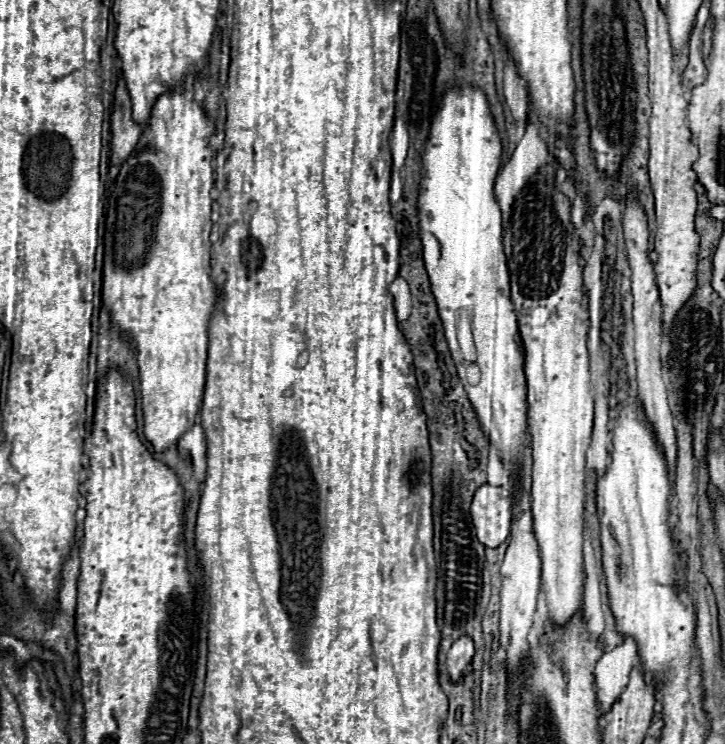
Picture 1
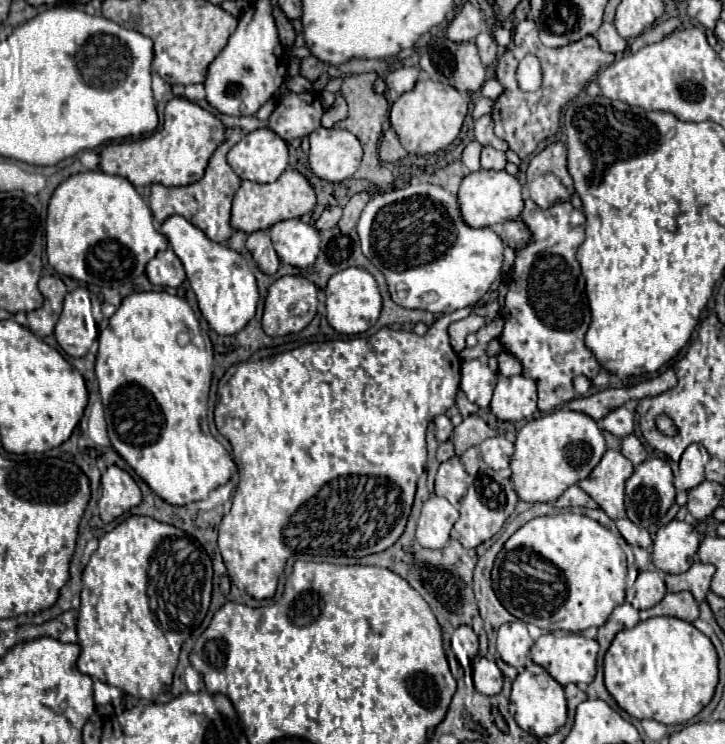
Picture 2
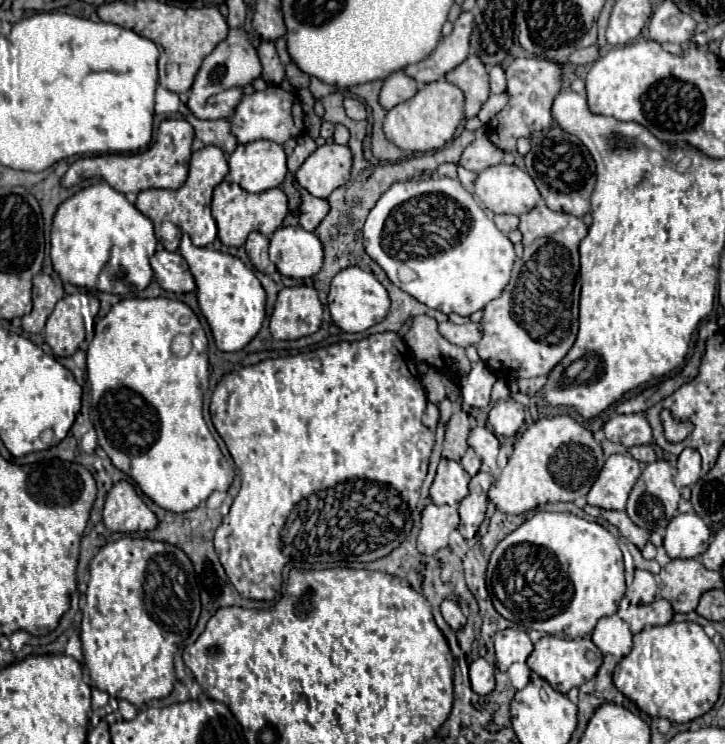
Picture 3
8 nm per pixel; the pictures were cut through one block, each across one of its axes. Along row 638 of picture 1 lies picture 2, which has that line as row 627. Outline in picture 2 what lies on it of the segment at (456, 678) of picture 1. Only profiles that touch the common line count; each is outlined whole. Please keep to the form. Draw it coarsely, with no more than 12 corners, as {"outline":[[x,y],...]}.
{"outline":[[470,626],[452,634],[452,650],[464,670],[478,654],[479,640]]}

